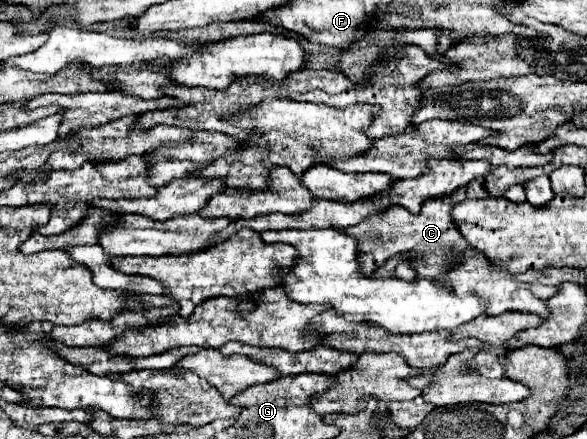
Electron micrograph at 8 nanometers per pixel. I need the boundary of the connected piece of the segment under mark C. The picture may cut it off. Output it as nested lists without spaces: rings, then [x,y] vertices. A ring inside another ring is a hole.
[[[465,188],[457,190],[453,196],[445,196],[441,200],[425,200],[425,204],[421,204],[421,212],[419,214],[411,214],[405,212],[405,208],[397,208],[397,204],[393,208],[385,208],[383,212],[377,212],[373,216],[367,216],[363,222],[345,228],[343,232],[349,232],[349,236],[357,236],[357,248],[361,248],[361,268],[363,272],[373,274],[377,268],[381,268],[391,256],[401,254],[401,252],[417,252],[417,260],[413,260],[413,268],[421,277],[441,276],[441,272],[445,272],[445,256],[449,256],[451,250],[459,250],[465,252],[469,248],[469,244],[459,236],[459,230],[455,228],[453,220],[451,220],[451,208],[455,202],[461,202],[467,198]],[[369,236],[381,236],[381,244],[373,244],[369,240]]]

